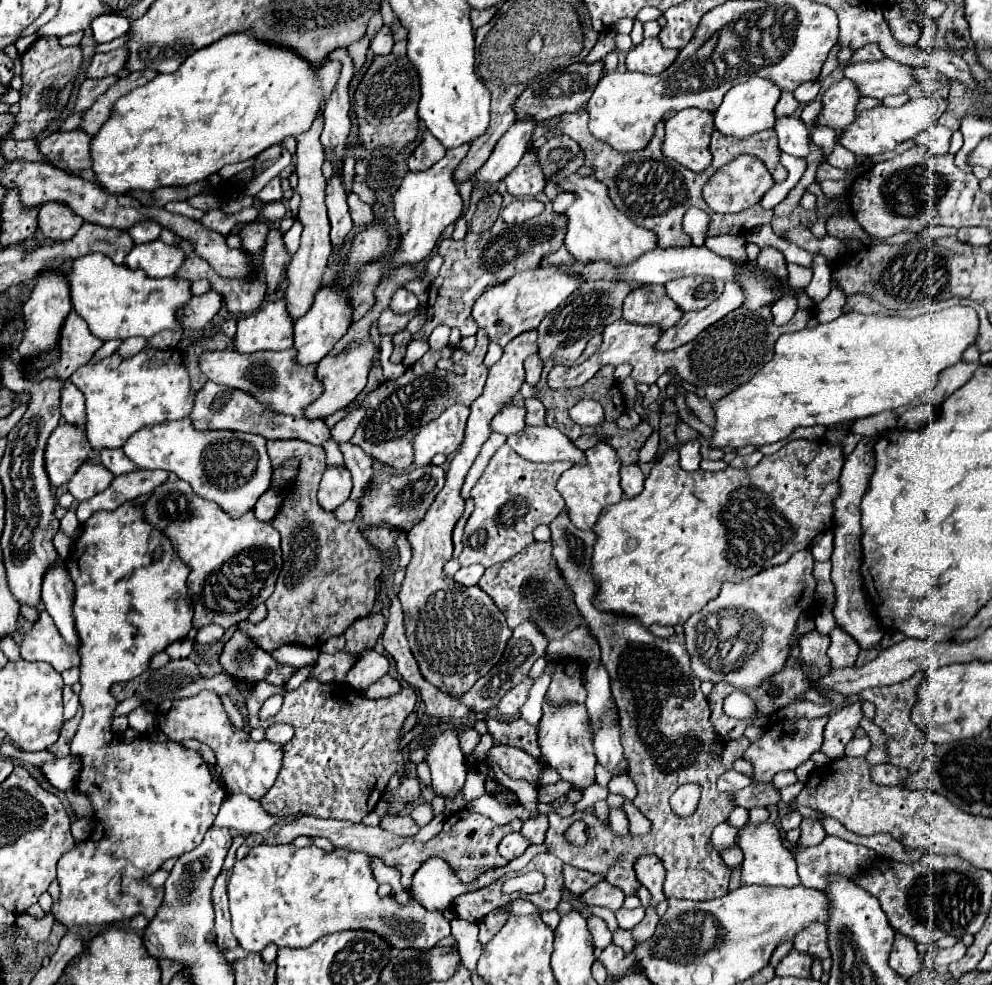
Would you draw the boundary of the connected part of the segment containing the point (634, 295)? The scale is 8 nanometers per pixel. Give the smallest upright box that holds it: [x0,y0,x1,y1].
[622,284,682,330]

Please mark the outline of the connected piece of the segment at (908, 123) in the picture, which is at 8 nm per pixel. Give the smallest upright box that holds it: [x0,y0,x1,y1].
[840,96,938,156]

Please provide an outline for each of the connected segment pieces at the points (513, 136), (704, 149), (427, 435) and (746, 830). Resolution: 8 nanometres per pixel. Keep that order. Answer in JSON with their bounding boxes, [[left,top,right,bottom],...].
[[474,118,536,184],[662,108,712,172],[414,406,468,466],[738,822,800,886]]

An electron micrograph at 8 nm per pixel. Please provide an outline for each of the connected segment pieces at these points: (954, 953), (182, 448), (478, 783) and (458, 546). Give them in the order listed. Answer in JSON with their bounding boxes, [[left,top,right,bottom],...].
[[934,940,966,968],[122,418,272,518],[464,772,484,802],[452,516,468,558]]

